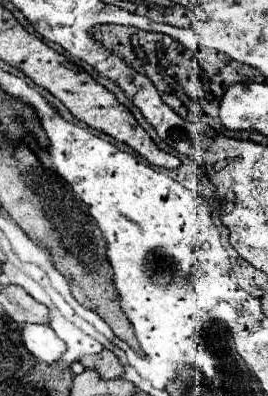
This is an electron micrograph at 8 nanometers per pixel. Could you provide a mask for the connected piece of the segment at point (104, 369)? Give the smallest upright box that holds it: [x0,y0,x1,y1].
[79,349,123,379]

